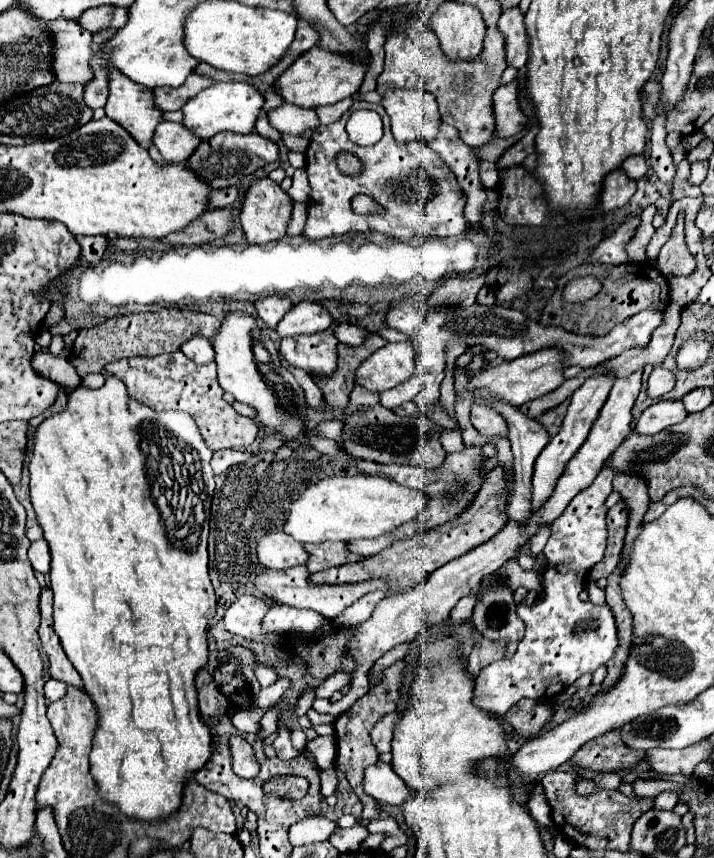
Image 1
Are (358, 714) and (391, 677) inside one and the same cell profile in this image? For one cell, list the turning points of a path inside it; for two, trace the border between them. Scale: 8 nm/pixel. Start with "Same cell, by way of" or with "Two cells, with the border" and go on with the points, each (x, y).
Same cell, by way of (366, 707), (381, 697)

